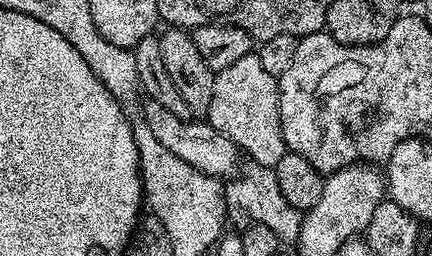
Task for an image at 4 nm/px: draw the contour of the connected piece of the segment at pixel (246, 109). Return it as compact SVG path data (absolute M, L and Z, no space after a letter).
M256 53L239 57L239 61L227 65L227 69L216 72L211 89L211 105L207 121L223 137L237 146L238 152L250 155L258 167L276 168L286 153L283 129L279 117L278 76L263 69Z

